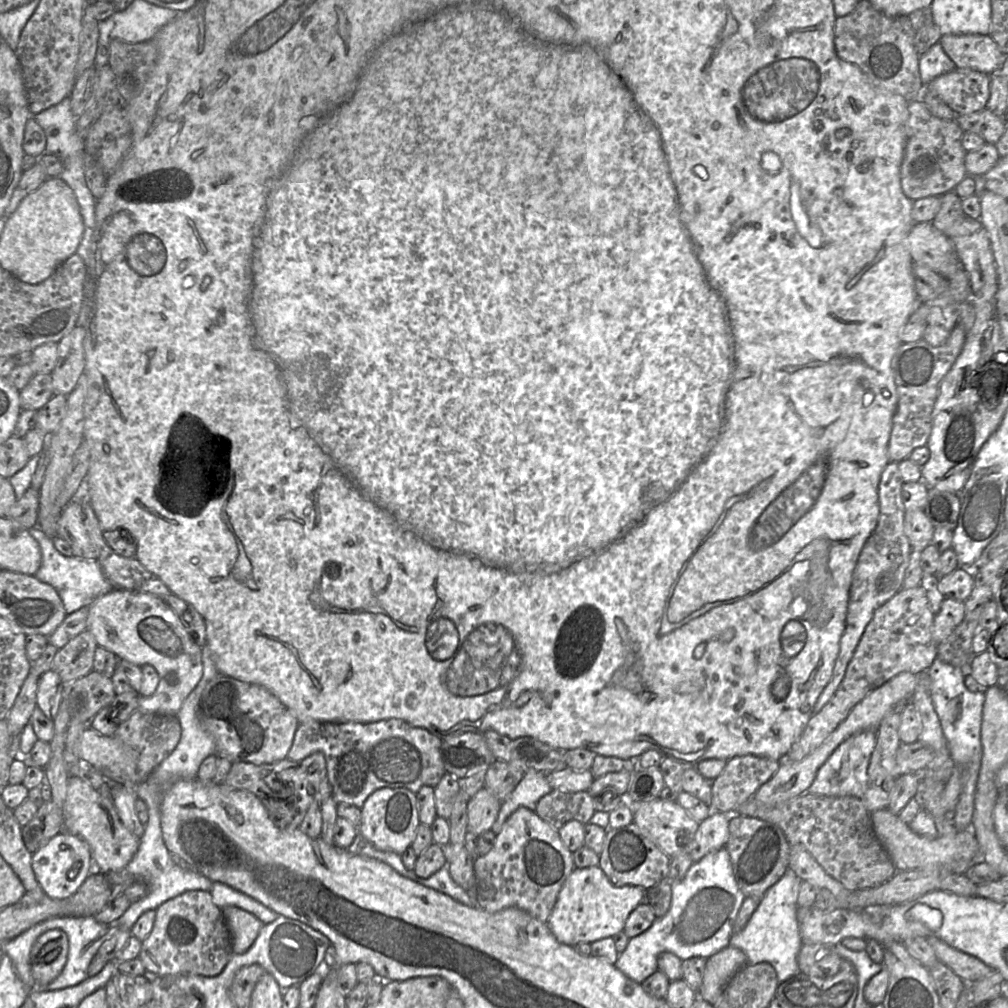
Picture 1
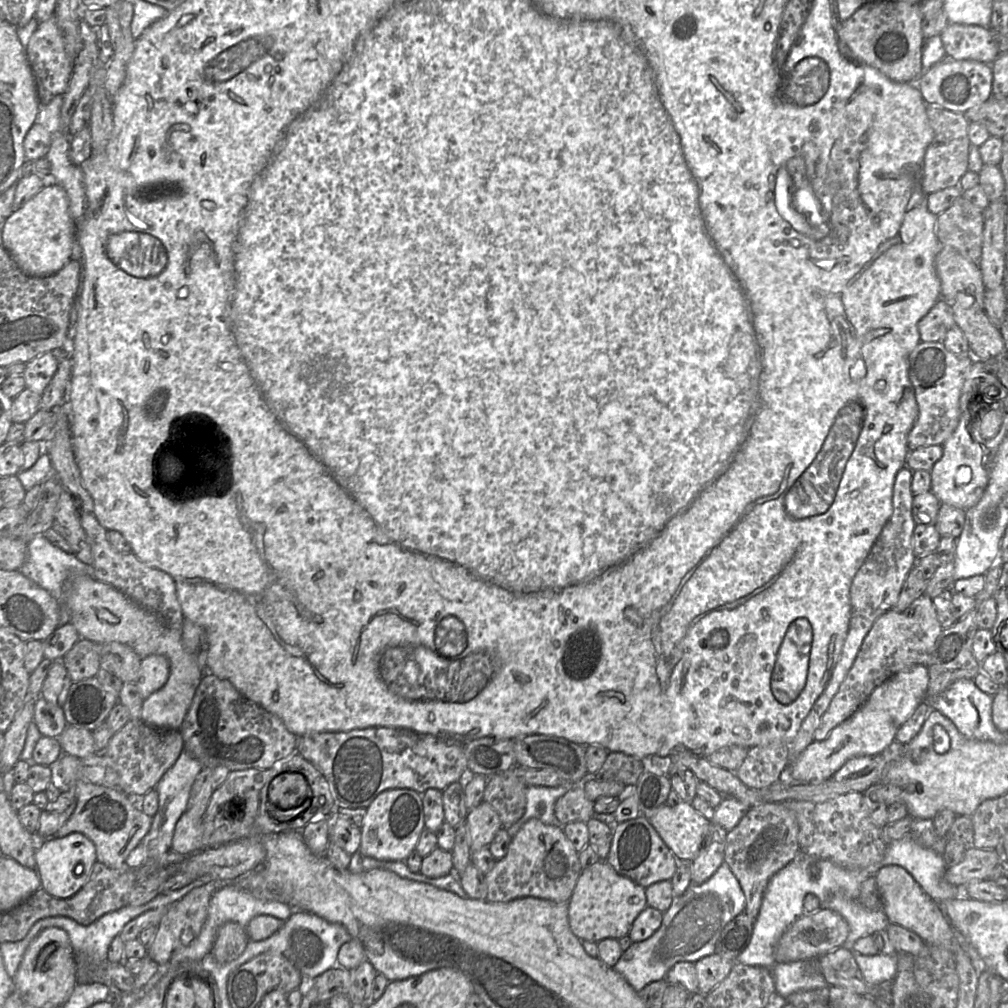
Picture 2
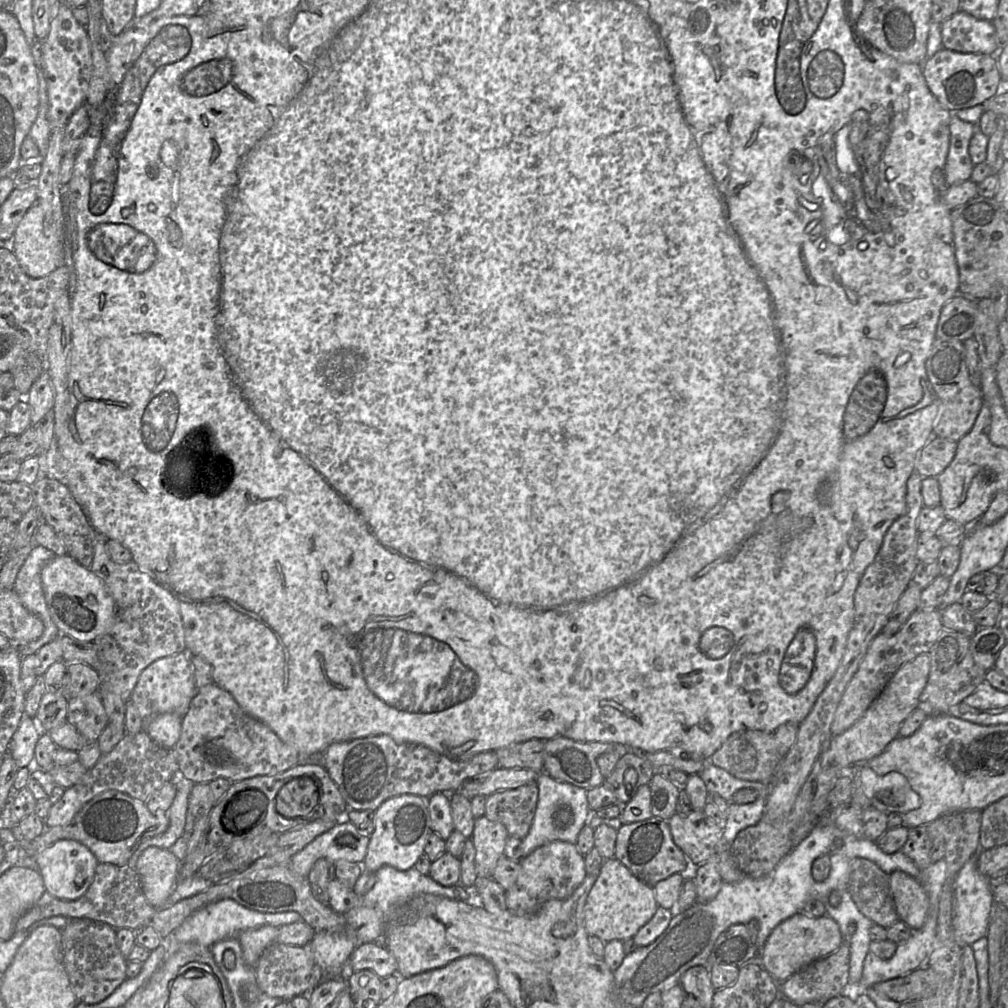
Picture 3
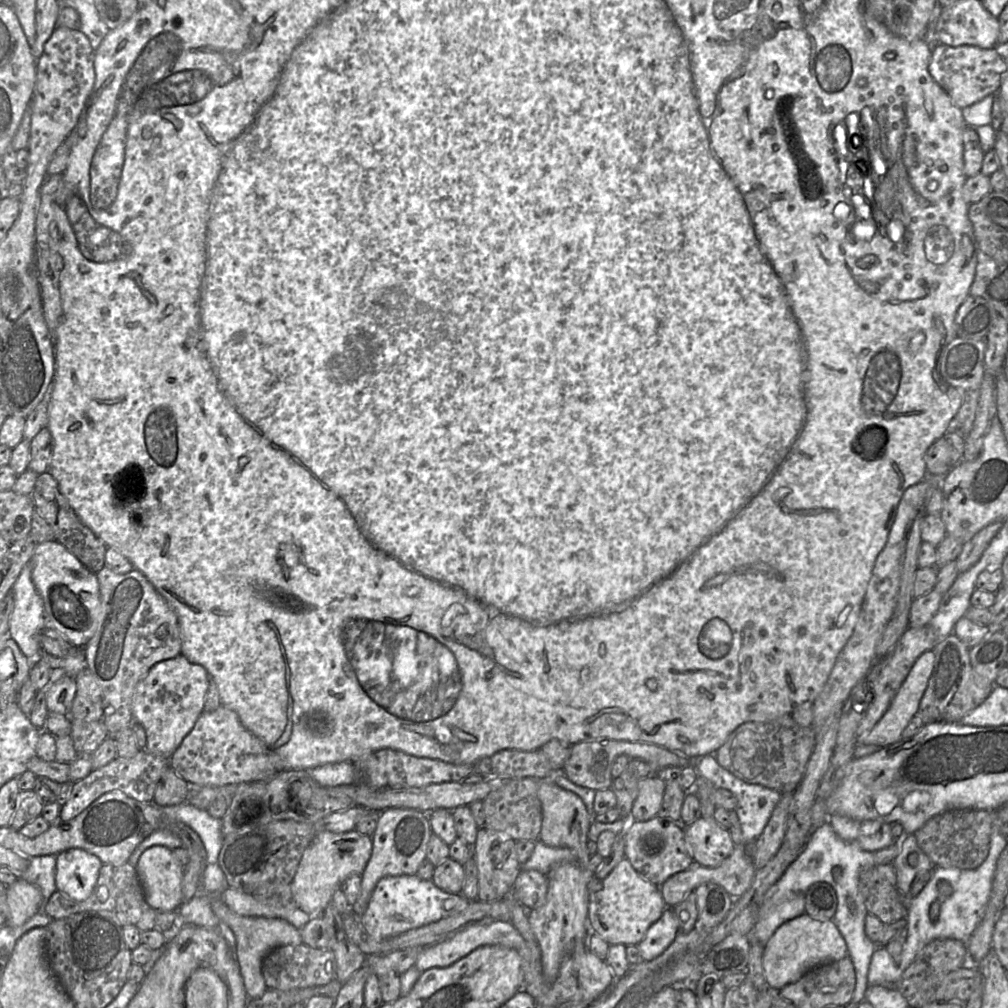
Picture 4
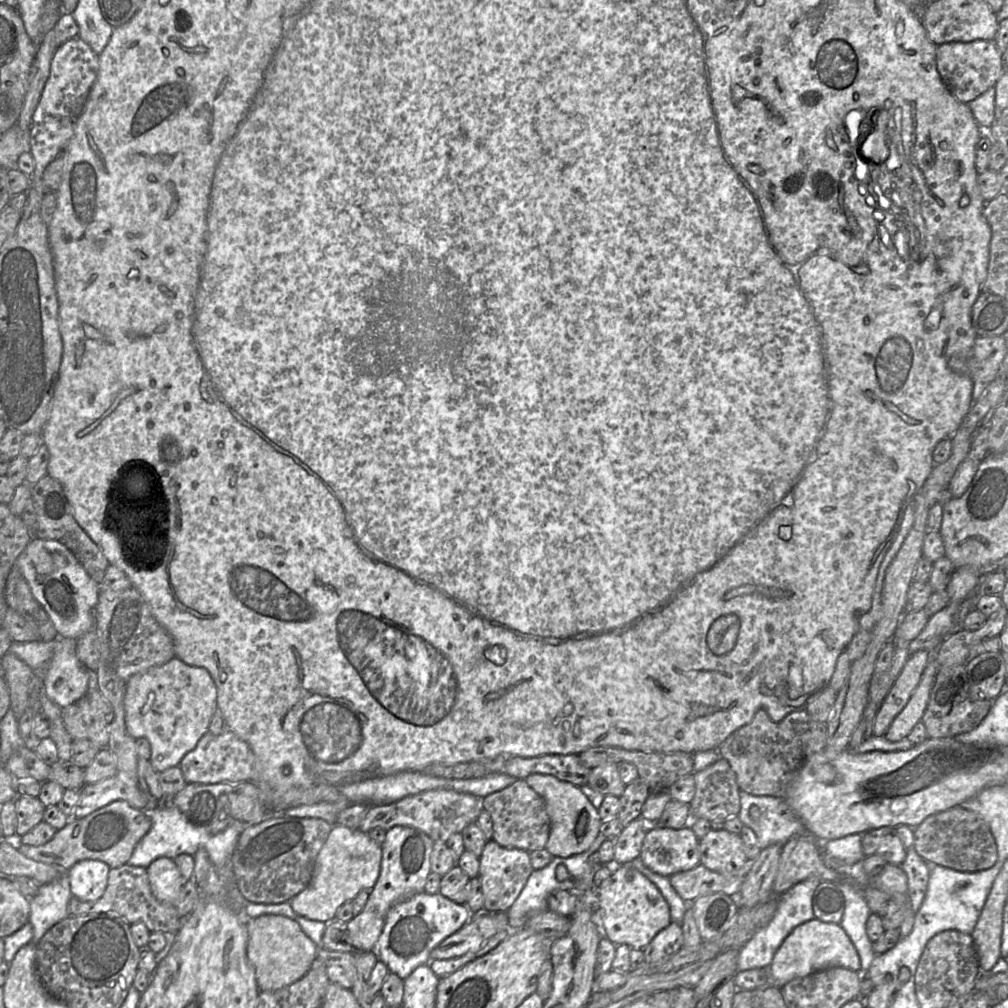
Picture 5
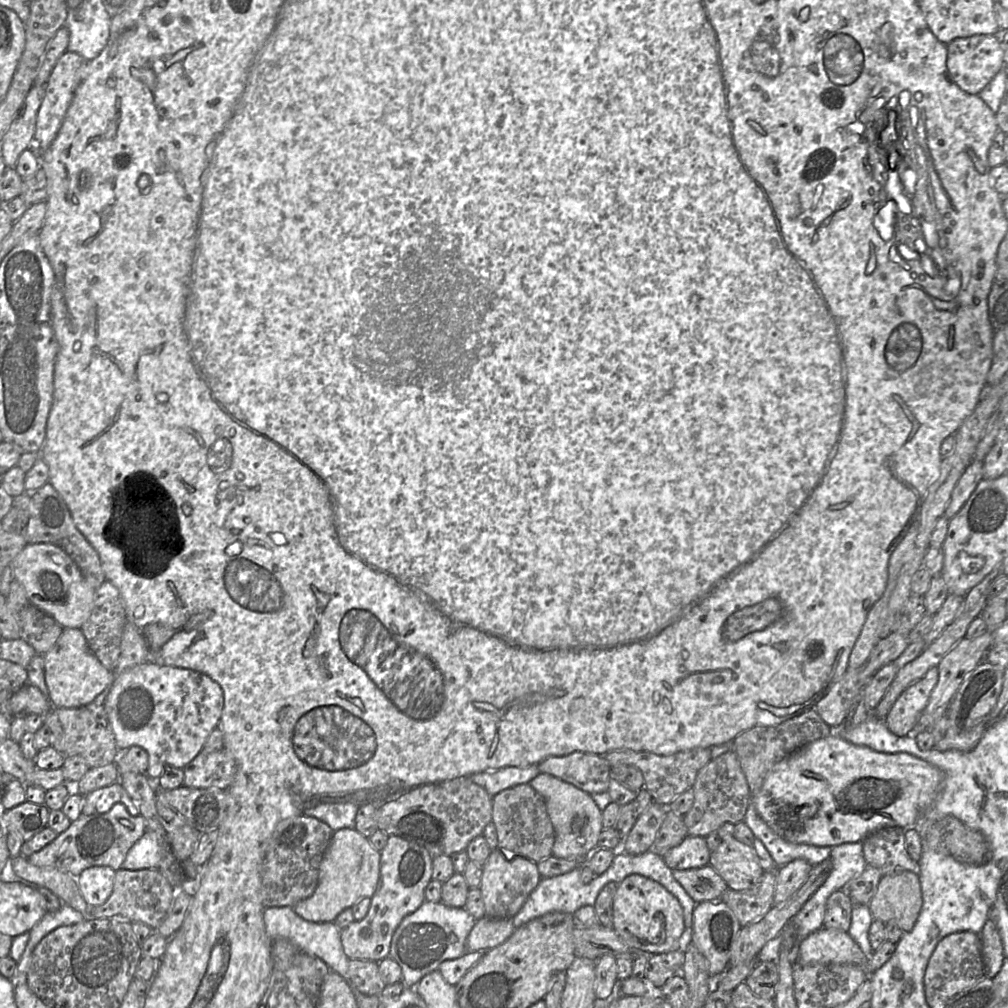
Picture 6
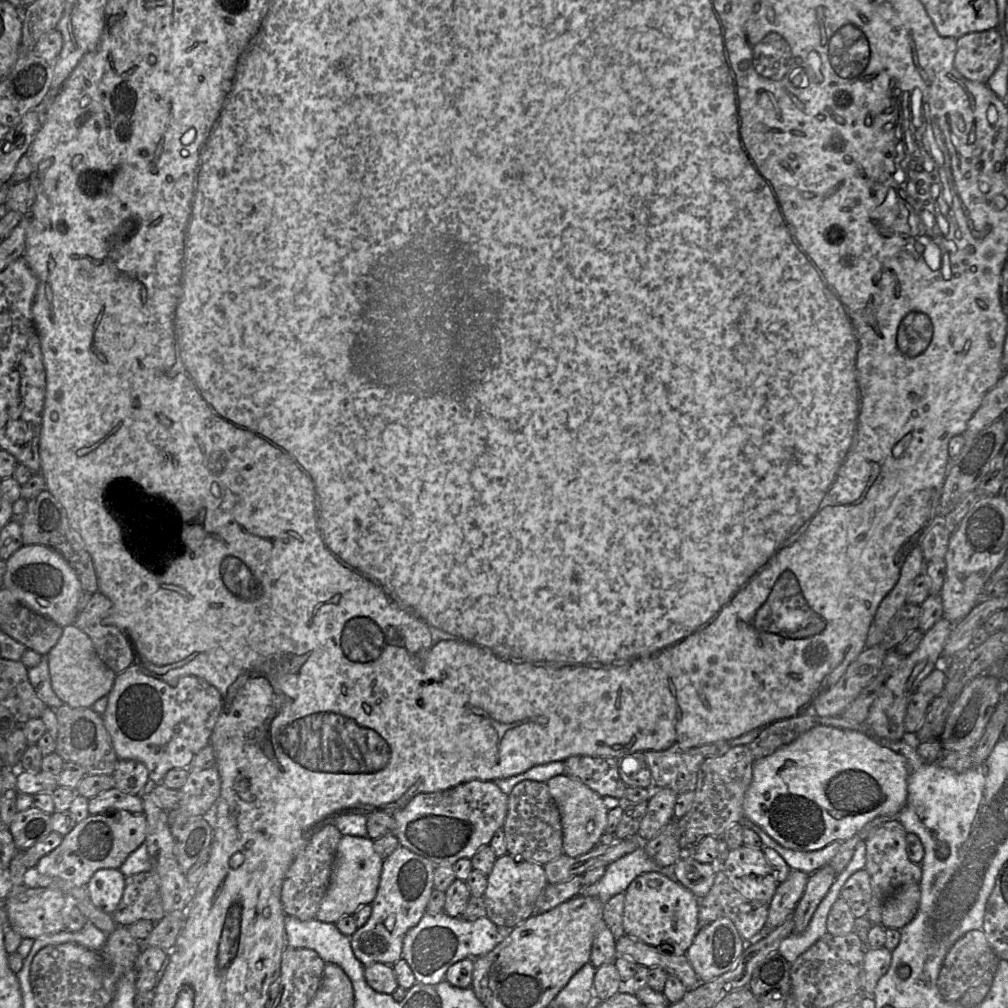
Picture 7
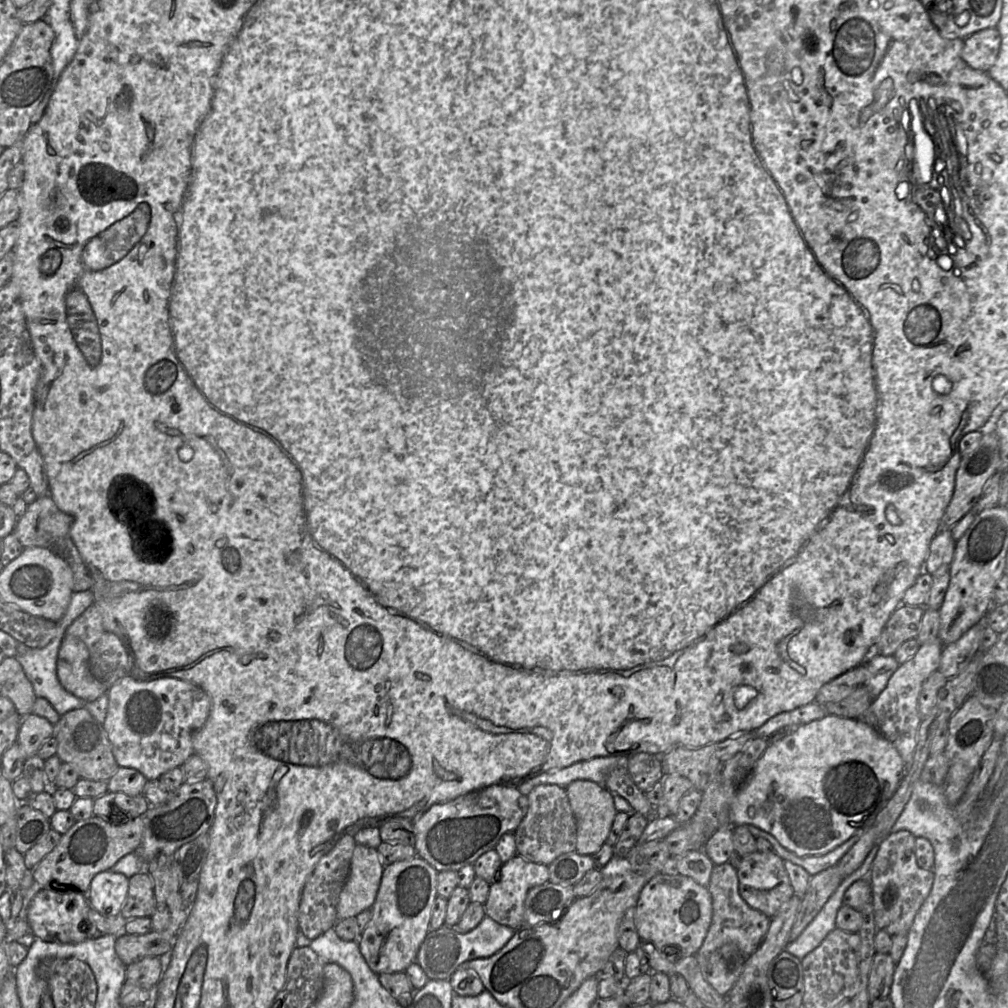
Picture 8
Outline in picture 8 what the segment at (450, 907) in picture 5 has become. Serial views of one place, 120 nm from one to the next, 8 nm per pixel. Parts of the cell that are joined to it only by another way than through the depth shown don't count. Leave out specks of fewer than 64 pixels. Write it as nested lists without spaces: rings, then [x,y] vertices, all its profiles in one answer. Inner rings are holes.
[[[487,916],[474,929],[463,934],[452,927],[442,926],[437,930],[428,931],[419,947],[415,962],[429,980],[449,980],[461,964],[473,959],[487,958],[498,952],[514,933],[514,929],[501,925]]]

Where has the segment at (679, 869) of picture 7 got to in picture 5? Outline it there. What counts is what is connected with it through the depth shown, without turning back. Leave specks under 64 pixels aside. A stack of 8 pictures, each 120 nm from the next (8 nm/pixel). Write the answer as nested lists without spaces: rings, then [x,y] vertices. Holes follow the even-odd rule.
[[[699,864],[689,871],[673,874],[669,879],[677,894],[686,903],[692,904],[698,897],[714,893],[737,897],[745,876],[723,875]]]

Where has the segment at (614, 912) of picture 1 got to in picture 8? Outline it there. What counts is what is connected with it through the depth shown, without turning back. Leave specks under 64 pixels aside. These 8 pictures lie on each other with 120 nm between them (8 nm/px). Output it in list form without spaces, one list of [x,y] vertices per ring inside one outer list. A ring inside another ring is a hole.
[[[657,873],[642,888],[635,905],[634,923],[641,941],[652,943],[671,959],[695,955],[712,920],[712,898],[707,887],[680,874]]]

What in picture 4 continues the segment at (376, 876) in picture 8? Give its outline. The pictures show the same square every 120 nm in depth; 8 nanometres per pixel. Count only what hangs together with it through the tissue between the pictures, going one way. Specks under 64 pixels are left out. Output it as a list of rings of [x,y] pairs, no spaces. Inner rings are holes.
[[[354,830],[336,833],[322,831],[316,834],[305,849],[297,872],[291,883],[294,901],[297,907],[310,916],[322,915],[332,901],[337,889],[351,875],[362,875],[372,855],[372,837]]]

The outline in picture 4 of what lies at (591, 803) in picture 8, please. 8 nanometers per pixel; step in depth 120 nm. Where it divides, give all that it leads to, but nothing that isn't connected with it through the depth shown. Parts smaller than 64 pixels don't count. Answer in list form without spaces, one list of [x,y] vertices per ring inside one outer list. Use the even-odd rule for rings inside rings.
[[[547,779],[538,780],[538,797],[542,806],[542,827],[539,840],[555,848],[578,849],[586,845],[588,832],[594,817],[586,808],[583,800],[575,793],[565,790]]]

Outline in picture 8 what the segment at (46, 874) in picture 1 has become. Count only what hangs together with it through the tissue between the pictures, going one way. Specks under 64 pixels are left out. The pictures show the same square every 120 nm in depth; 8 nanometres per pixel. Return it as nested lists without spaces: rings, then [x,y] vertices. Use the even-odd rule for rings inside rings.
[[[110,870],[94,876],[87,892],[90,906],[104,916],[119,916],[127,898],[129,878]]]

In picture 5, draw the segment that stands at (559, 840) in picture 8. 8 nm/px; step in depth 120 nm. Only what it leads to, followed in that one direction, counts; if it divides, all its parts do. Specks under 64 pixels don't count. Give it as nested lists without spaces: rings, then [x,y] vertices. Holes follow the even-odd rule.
[[[517,779],[506,788],[489,794],[482,799],[483,809],[488,811],[493,822],[493,840],[505,848],[517,848],[532,852],[544,849],[550,834],[550,818],[542,797],[524,779]]]

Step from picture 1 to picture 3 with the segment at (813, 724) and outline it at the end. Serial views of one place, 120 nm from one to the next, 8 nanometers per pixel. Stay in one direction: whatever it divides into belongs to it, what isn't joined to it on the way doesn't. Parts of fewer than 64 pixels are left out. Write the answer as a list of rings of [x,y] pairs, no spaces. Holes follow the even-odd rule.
[[[918,608],[896,633],[880,632],[870,643],[857,671],[843,693],[831,724],[831,734],[839,735],[856,723],[904,664],[920,654],[930,652],[943,629],[939,609]]]

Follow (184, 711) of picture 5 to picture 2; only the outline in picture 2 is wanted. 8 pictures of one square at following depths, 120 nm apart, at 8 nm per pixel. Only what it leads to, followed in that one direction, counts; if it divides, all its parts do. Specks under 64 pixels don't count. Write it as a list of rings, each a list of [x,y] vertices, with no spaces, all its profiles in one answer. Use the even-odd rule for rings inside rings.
[[[150,655],[140,663],[139,678],[136,686],[142,699],[161,689],[167,682],[170,673],[169,661],[162,655]]]

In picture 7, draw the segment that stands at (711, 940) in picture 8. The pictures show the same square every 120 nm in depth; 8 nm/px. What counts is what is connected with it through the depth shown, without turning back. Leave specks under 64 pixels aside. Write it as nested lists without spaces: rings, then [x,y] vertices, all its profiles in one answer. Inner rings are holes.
[[[718,869],[713,886],[698,904],[699,930],[719,918],[728,918],[747,943],[766,929],[769,905],[744,898],[722,869]]]

